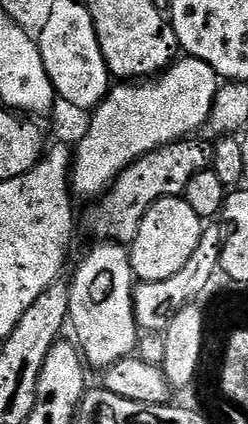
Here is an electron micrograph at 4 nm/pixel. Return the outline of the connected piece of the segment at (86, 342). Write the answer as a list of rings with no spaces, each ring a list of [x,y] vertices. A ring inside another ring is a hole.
[[[95,243],[87,253],[87,258],[79,265],[75,279],[71,281],[71,316],[70,328],[75,328],[73,334],[86,364],[96,371],[108,369],[113,363],[132,356],[141,340],[141,330],[135,315],[135,287],[137,278],[131,270],[130,252],[119,243]]]

